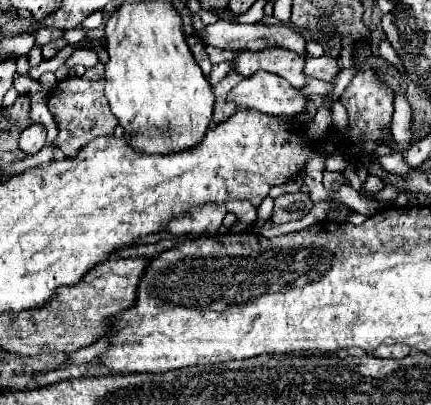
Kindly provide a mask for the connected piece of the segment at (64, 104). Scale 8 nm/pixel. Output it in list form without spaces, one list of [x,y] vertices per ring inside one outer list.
[[[97,64],[95,68],[87,70],[83,76],[67,76],[67,78],[59,80],[49,92],[47,108],[53,114],[57,128],[59,128],[55,146],[69,160],[73,160],[73,156],[77,156],[79,148],[83,148],[85,142],[89,142],[97,136],[111,136],[117,128],[117,118],[113,116],[113,112],[109,112],[109,106],[107,106],[105,94],[103,94],[103,84],[105,84],[103,64]]]

